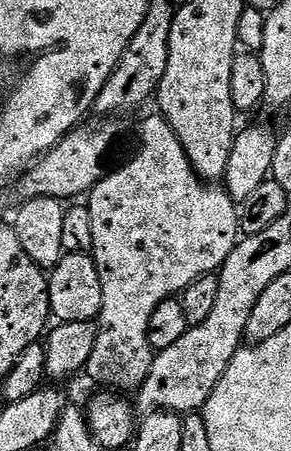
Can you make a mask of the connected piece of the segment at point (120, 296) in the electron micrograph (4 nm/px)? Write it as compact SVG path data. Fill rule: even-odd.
M153 112L140 126L140 151L121 170L116 170L113 174L112 171L105 173L104 177L100 179L100 183L91 190L86 205L90 212L90 224L94 224L94 244L91 255L96 259L98 276L102 280L102 308L94 340L94 352L90 352L86 374L89 374L94 381L101 382L104 385L101 387L111 388L116 392L124 392L122 390L136 392L146 380L146 376L150 376L152 367L154 351L148 339L148 329L150 328L150 316L154 316L154 308L158 308L158 304L162 304L168 298L176 298L183 294L184 289L190 284L194 284L194 280L198 280L203 274L216 274L224 265L224 261L230 256L230 252L234 252L236 243L242 238L238 206L232 201L232 197L228 195L228 191L224 189L223 185L209 184L196 175L196 169L190 164L178 136L170 128L168 121L156 112Z

